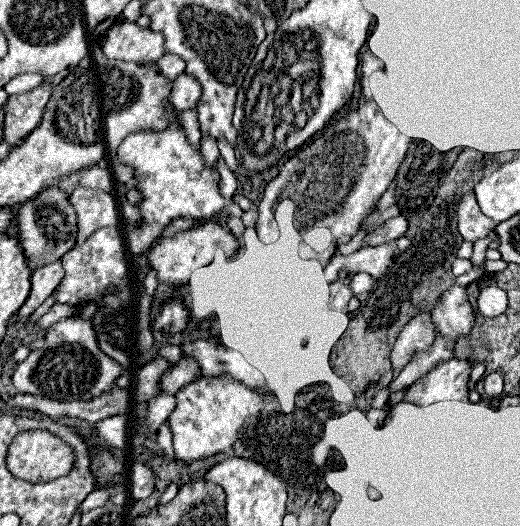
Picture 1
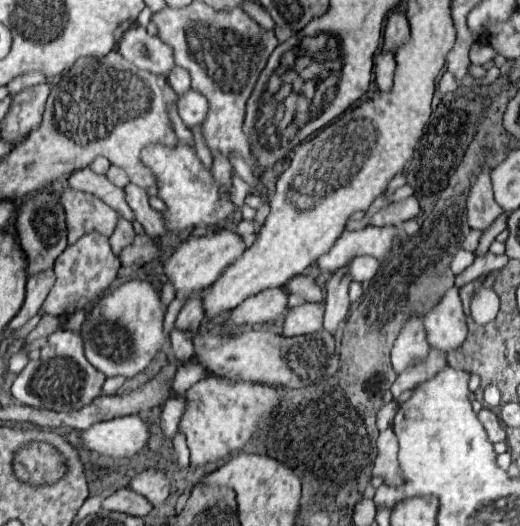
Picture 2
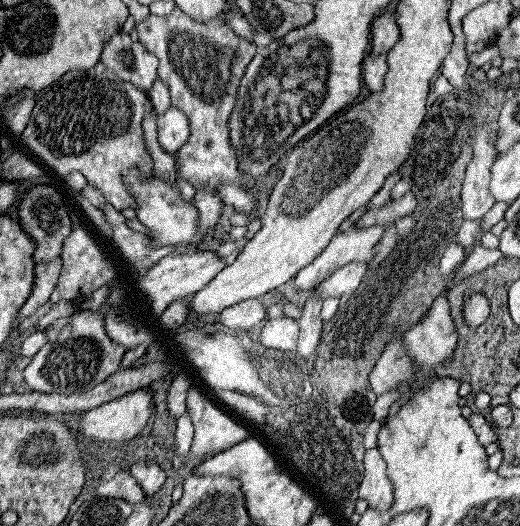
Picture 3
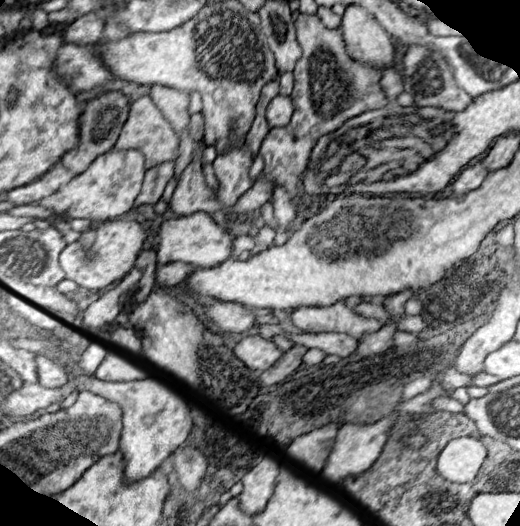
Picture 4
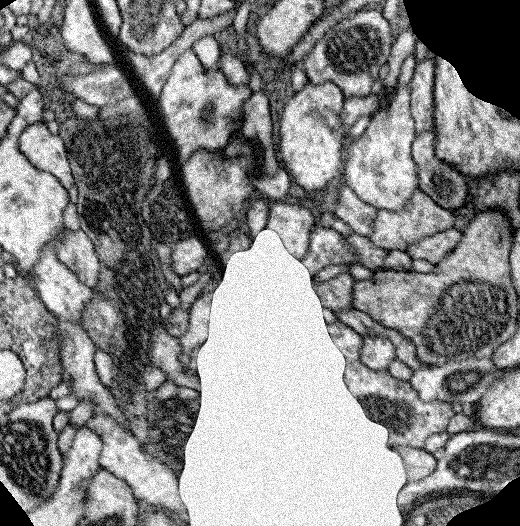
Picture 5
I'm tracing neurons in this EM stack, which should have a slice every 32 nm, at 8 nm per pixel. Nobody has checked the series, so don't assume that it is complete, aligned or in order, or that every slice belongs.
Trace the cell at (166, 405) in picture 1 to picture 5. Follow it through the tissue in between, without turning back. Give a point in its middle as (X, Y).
(235, 72)

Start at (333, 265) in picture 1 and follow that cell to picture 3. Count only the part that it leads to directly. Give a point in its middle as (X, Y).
(343, 250)

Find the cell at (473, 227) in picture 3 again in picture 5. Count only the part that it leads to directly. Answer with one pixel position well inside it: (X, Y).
(80, 414)

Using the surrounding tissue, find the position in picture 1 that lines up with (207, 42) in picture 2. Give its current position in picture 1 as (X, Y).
(204, 29)

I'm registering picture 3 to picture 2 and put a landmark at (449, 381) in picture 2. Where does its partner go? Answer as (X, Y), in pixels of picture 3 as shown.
(435, 390)

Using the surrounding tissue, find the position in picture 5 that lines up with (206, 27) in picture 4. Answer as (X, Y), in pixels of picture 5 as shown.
(501, 296)

